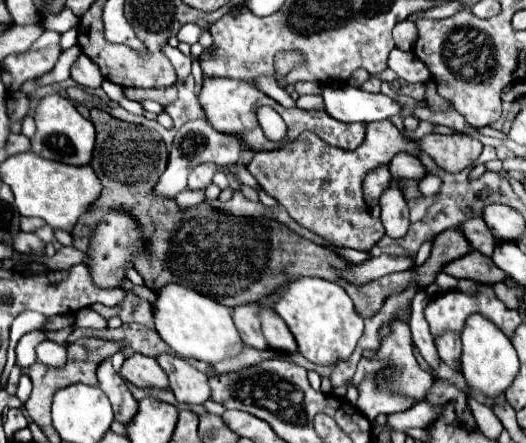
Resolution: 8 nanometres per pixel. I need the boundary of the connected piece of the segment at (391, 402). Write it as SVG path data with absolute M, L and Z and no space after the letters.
M380 372L364 378L358 386L358 392L360 392L360 398L356 402L356 408L368 418L368 420L374 420L378 414L392 414L392 412L402 412L402 410L408 410L410 406L414 406L412 400L404 400L400 396L394 396L394 394L388 394L388 392L382 392L382 390L376 390L376 384L374 384L374 378L378 376Z

